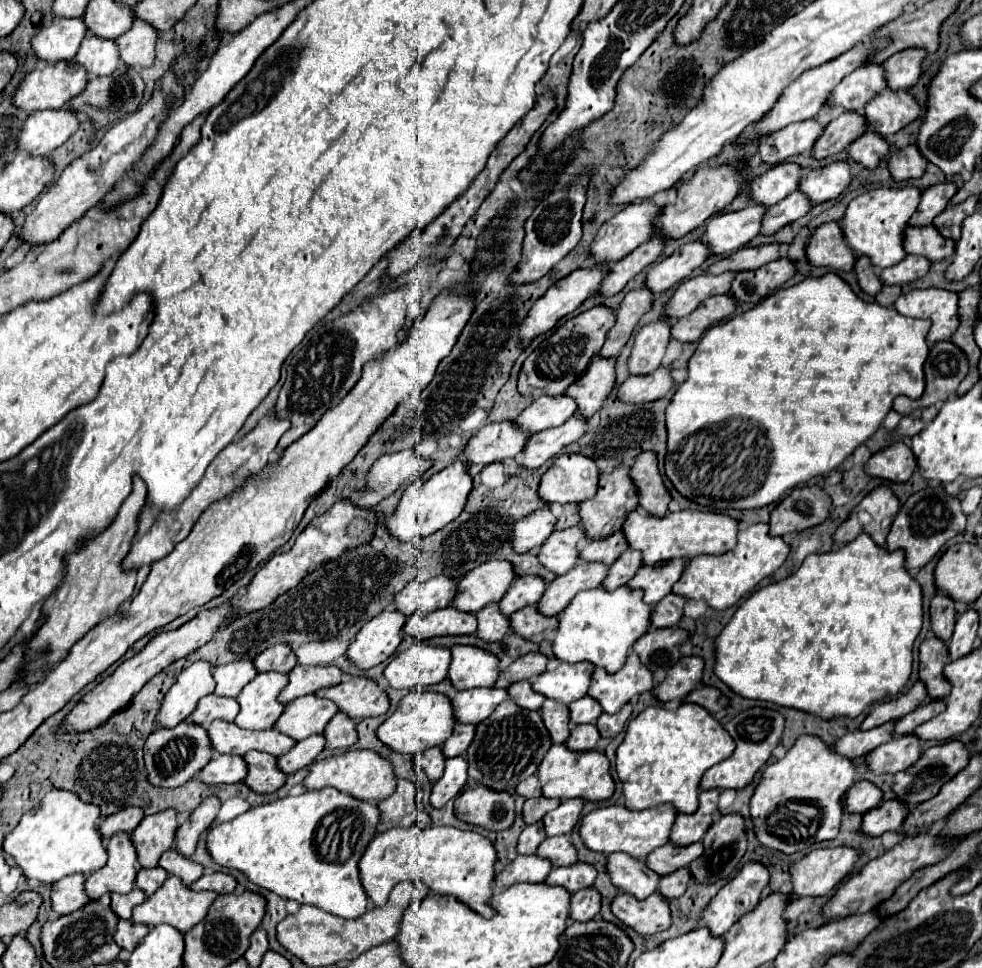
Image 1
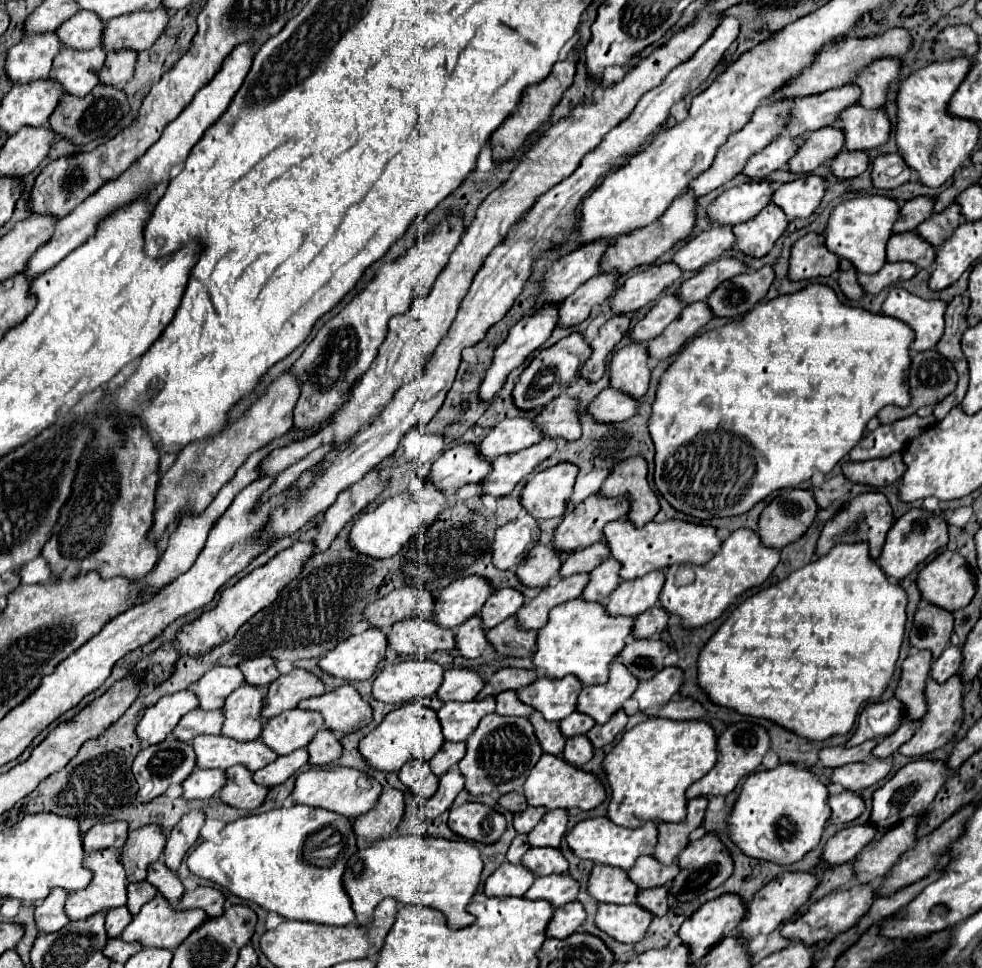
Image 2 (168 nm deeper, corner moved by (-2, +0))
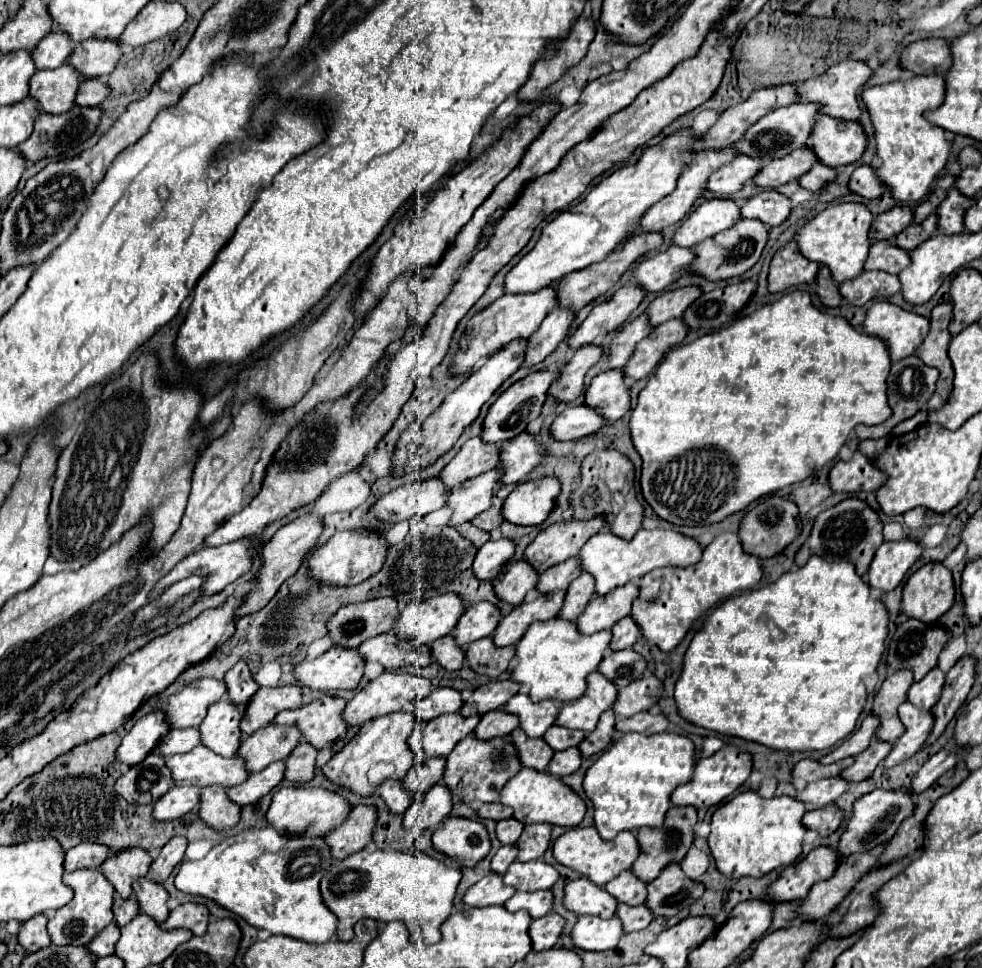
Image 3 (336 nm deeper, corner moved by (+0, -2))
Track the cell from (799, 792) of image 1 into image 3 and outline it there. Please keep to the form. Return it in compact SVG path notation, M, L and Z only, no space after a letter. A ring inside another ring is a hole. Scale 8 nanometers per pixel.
M742 792L730 802L722 804L712 816L712 832L708 846L718 866L718 872L728 878L760 878L776 868L796 862L802 854L802 838L806 828L800 824L806 806L796 798L780 796L764 800L756 792Z

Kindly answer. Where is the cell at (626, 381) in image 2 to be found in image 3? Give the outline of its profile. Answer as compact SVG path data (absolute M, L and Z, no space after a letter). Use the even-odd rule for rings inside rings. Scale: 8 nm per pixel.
M606 370L606 372L600 372L592 382L590 386L586 388L584 392L584 404L592 410L596 410L608 424L620 420L628 410L630 410L630 390L626 388L624 384L624 374L622 370Z

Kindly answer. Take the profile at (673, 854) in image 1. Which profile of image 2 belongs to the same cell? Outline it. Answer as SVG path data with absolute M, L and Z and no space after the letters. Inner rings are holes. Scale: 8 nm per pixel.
M640 856L630 868L630 880L638 882L638 886L644 890L672 882L674 876L678 876L678 870L678 864L662 864L654 856Z

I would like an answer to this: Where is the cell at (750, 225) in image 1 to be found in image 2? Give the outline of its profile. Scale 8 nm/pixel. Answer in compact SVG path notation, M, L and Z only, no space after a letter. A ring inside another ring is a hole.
M710 226L708 230L700 232L692 238L686 246L682 246L672 262L676 262L682 270L700 270L702 266L718 260L730 248L736 246L736 234L732 226Z

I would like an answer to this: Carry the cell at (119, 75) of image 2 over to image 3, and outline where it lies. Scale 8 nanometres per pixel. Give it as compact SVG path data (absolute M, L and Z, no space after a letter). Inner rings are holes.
M84 80L76 92L74 104L82 108L94 108L104 100L106 94L108 94L108 86L102 80Z

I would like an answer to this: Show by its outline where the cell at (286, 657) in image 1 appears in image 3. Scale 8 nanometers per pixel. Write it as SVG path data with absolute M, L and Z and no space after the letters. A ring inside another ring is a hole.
M244 662L234 664L234 666L226 672L224 684L226 684L228 700L230 700L232 704L236 704L236 706L248 704L250 696L258 690L252 674L248 672L248 664L244 664Z

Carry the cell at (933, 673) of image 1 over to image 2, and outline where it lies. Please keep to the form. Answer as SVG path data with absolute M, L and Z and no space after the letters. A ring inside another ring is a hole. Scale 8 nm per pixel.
M920 650L902 664L902 680L896 688L896 698L906 706L906 716L910 720L920 720L926 714L926 680L930 678L932 662L932 652Z

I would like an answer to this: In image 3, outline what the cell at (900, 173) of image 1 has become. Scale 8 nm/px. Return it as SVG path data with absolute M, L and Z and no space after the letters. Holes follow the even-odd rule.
M872 166L856 168L848 180L848 188L850 192L860 194L864 198L878 198L884 192L884 188L880 188L880 180L872 176Z

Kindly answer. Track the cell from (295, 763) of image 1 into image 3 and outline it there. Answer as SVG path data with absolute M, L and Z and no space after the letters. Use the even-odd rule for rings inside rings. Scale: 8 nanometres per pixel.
M272 762L258 774L250 774L246 782L228 790L230 802L238 806L256 804L262 796L266 796L272 788L276 788L284 780L284 762Z

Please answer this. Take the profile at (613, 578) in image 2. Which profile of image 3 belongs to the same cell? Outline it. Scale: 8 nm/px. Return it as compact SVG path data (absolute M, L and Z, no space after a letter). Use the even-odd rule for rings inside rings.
M584 572L568 586L564 604L562 604L560 612L558 612L558 618L574 622L580 616L580 612L586 608L588 598L592 598L592 576L588 576Z

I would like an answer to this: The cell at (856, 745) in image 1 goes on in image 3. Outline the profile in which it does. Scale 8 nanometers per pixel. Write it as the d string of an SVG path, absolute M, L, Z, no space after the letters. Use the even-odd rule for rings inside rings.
M800 760L794 768L792 768L792 776L794 778L802 778L804 782L816 782L822 778L830 778L830 776L838 776L840 774L840 764L828 764L822 766L816 760Z

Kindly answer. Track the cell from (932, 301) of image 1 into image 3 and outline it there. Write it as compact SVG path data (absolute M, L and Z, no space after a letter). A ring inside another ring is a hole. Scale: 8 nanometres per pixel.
M876 302L866 312L862 330L868 336L880 338L888 348L890 360L896 362L912 356L920 346L920 340L928 334L928 318L906 312L890 302Z

